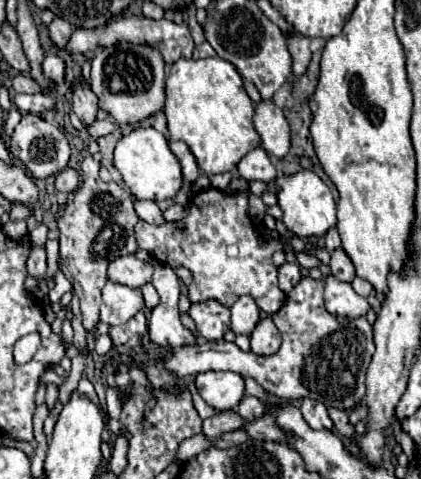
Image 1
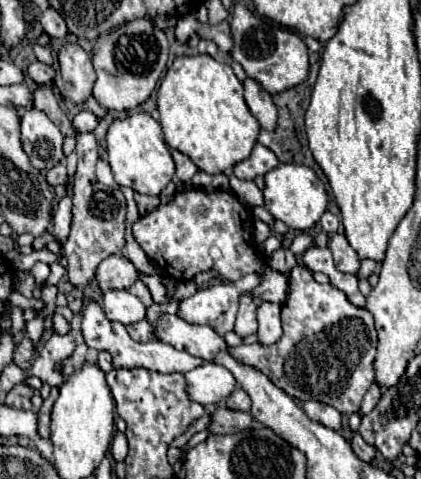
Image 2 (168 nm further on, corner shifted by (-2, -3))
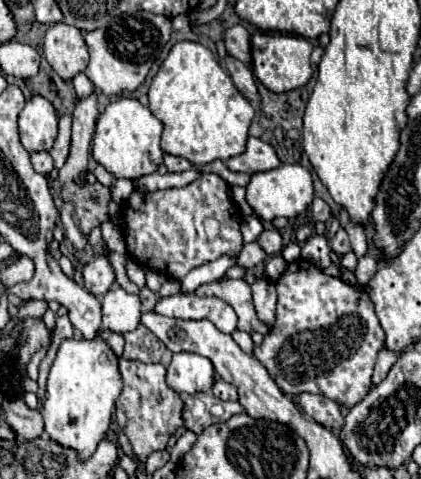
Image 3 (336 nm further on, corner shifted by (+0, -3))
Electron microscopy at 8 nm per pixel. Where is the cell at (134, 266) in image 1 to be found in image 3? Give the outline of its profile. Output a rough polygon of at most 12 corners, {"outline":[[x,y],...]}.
{"outline":[[104,256],[82,268],[84,288],[94,296],[110,290],[116,276]]}

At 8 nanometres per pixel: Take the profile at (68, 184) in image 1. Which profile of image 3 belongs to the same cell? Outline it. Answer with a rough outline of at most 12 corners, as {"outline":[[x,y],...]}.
{"outline":[[30,152],[34,170],[44,176],[54,168],[48,152]]}

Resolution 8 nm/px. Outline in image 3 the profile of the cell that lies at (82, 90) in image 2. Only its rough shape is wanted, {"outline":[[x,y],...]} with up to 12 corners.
{"outline":[[64,22],[44,34],[44,56],[60,78],[88,64],[82,32]]}

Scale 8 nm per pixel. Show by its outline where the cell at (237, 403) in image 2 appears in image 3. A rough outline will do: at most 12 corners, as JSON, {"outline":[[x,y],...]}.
{"outline":[[214,378],[212,394],[220,400],[238,400],[232,384]]}

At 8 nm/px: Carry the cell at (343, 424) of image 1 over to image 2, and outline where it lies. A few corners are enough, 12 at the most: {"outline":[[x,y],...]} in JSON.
{"outline":[[352,432],[352,450],[364,462],[376,454],[358,432]]}

